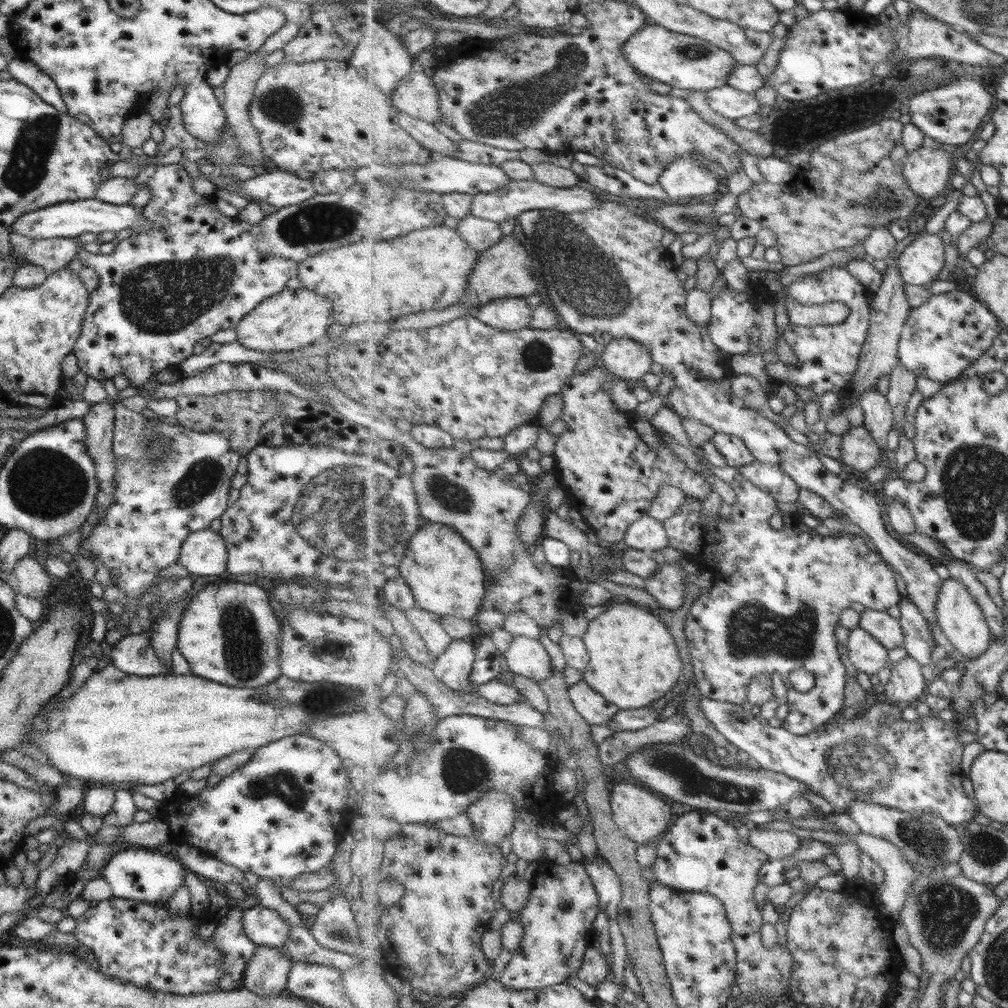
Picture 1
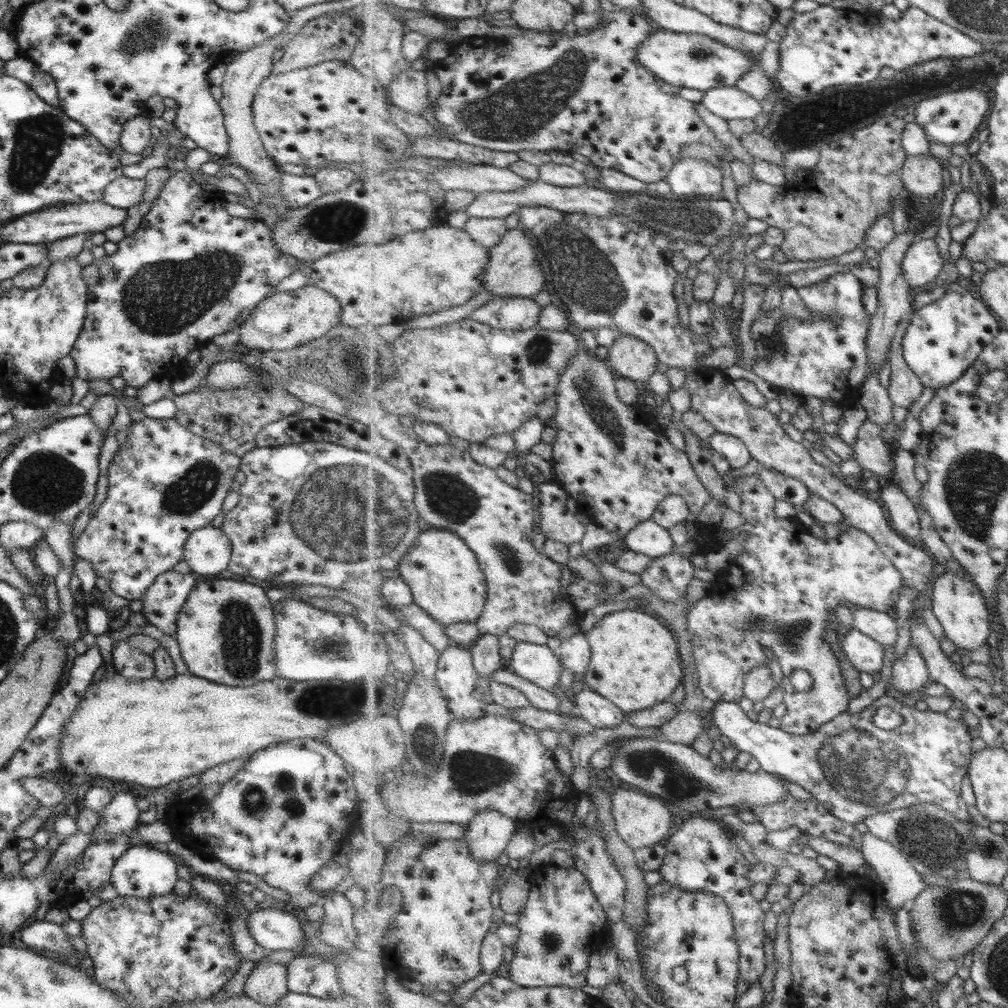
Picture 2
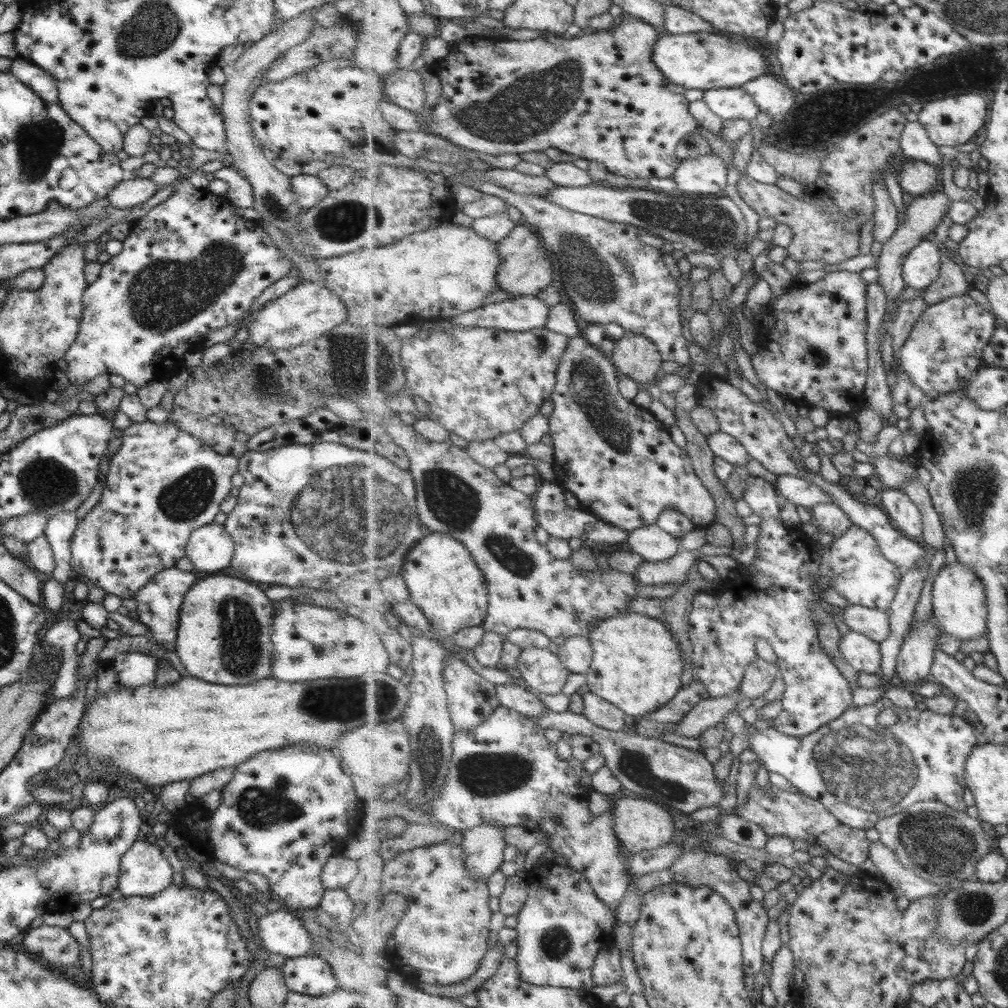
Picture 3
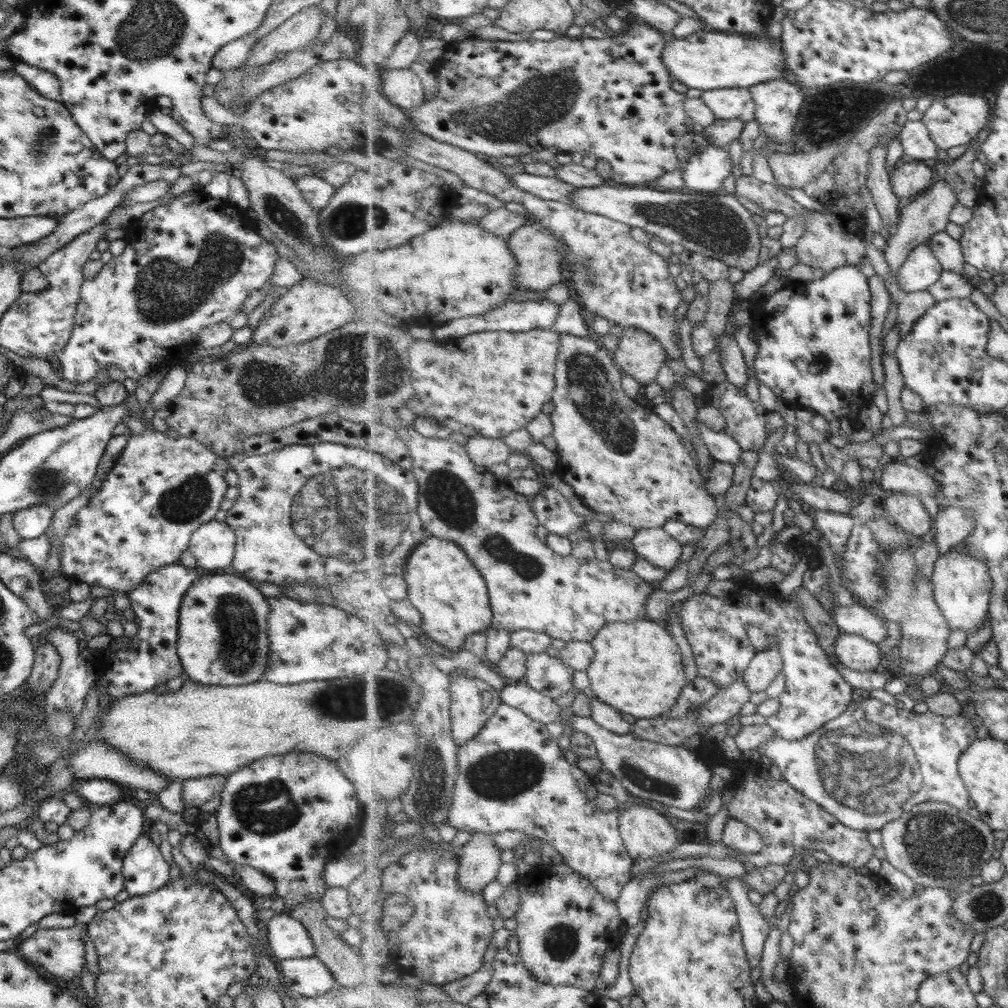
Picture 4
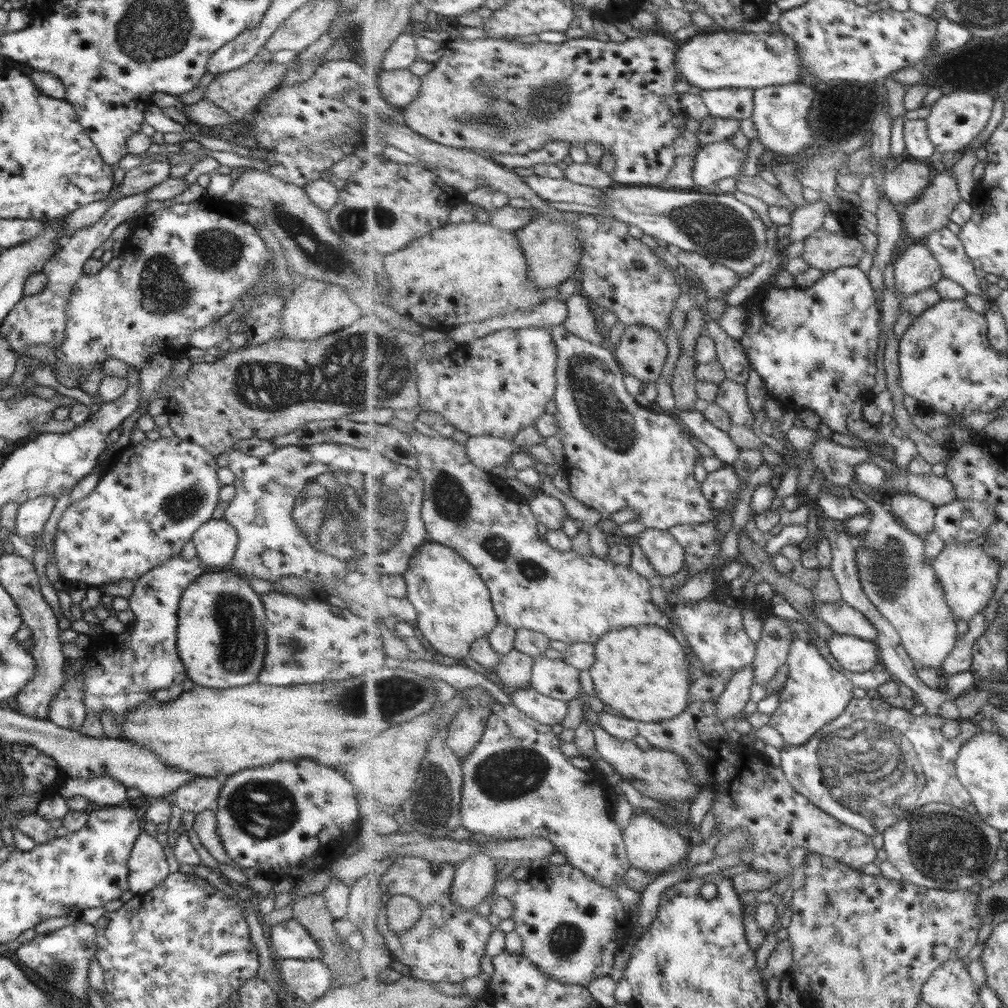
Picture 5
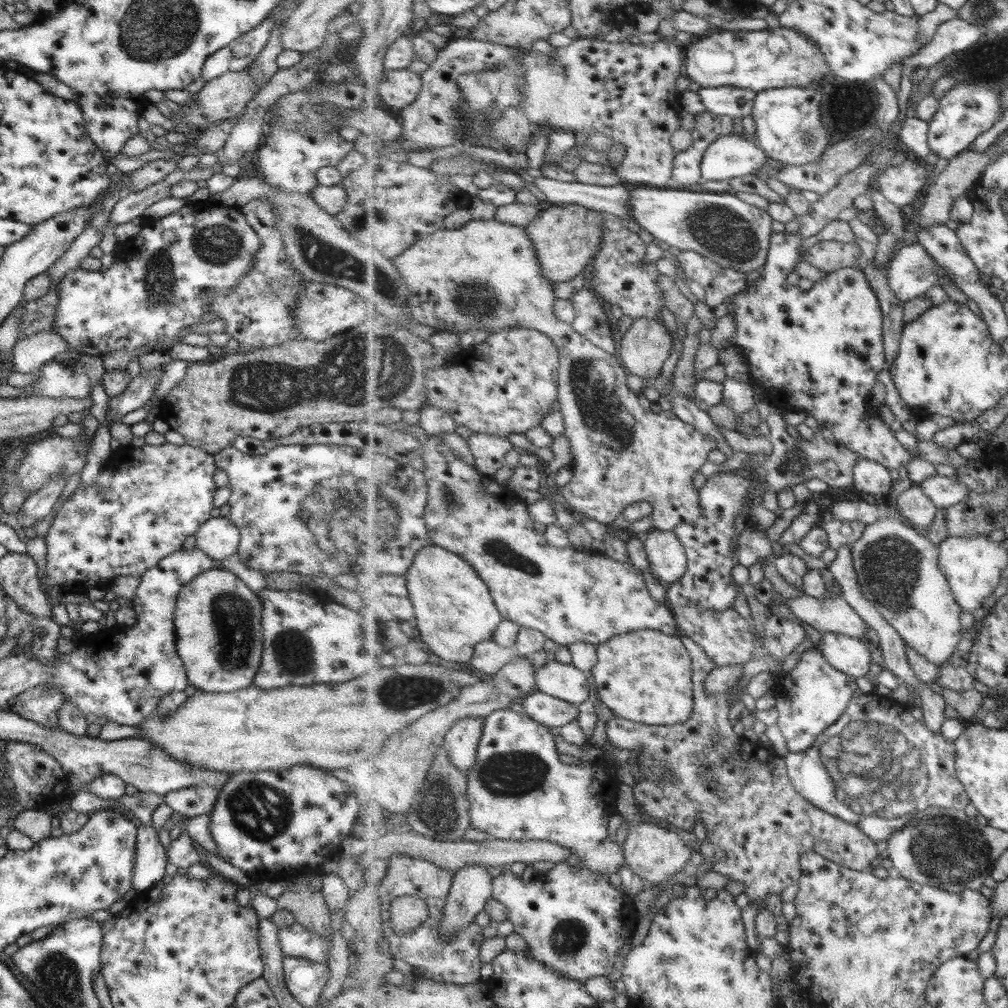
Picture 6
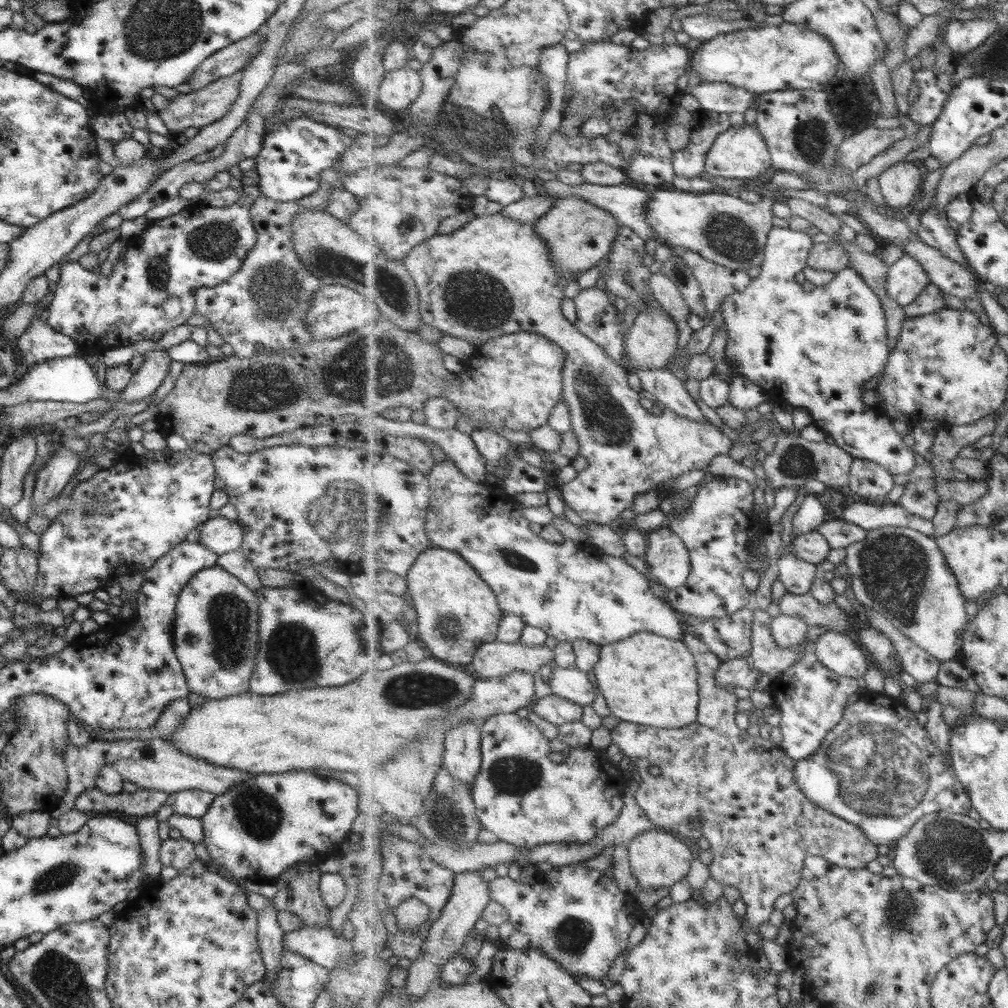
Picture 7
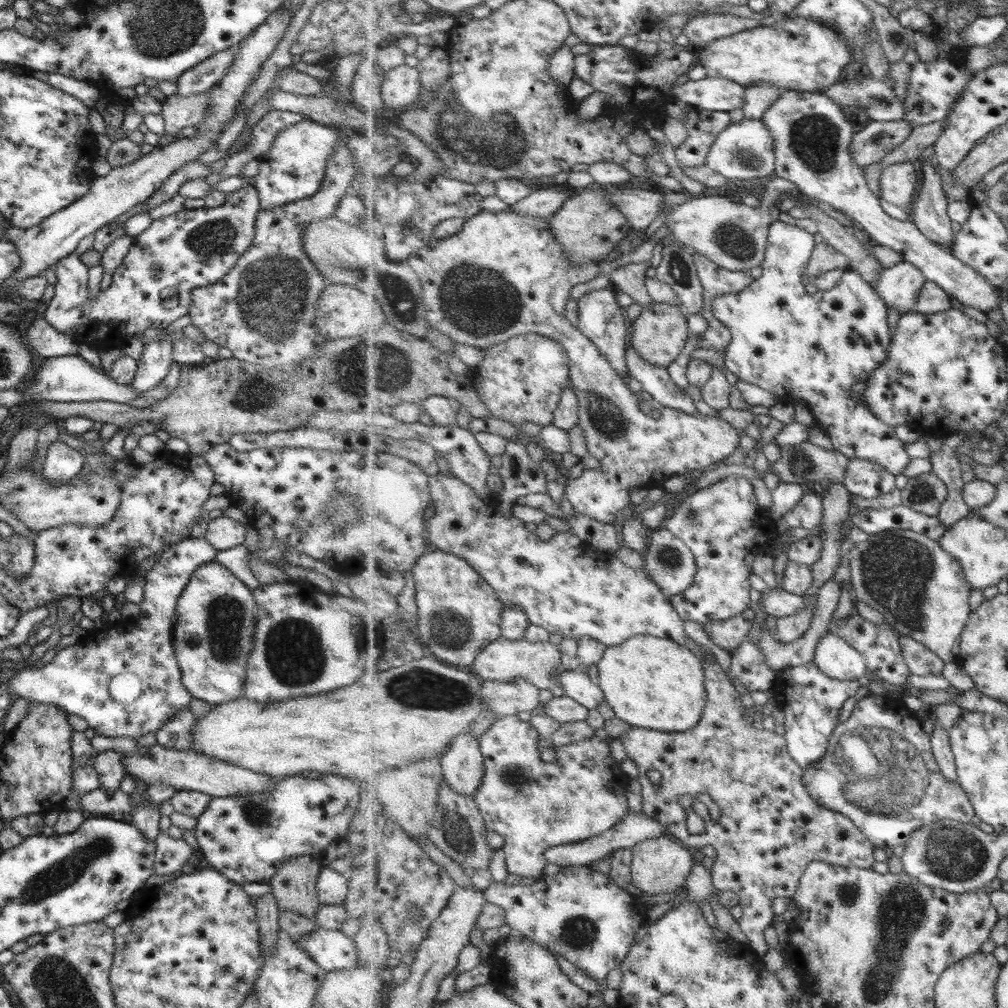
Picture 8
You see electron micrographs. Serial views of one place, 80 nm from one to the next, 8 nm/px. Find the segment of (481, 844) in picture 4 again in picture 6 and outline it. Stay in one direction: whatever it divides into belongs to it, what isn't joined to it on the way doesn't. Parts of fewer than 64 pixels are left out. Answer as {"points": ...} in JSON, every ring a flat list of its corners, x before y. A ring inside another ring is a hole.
{"points":[[476,864,454,873,448,904,440,924,440,932,444,936,456,934,464,926,469,926,492,898,495,877,489,874,488,867,486,864]]}

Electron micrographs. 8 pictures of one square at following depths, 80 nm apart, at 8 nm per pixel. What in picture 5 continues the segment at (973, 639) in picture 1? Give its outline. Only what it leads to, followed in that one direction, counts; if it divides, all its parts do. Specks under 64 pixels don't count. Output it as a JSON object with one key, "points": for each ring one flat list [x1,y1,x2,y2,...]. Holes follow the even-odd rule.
{"points":[[955,542,944,546,943,552,934,560,933,568,940,583,944,586,945,602,951,608,956,620,965,620,968,623,977,614,981,614,989,600,995,594,999,584,999,562,989,556,980,546,969,546,965,542]]}

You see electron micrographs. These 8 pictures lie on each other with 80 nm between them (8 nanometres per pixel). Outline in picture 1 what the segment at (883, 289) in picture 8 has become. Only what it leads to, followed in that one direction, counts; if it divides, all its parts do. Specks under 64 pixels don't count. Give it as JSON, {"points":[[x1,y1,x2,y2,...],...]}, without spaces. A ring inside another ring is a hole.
{"points":[[943,231,934,234,923,232,903,249,898,257,898,266,905,282,929,284,939,276,945,266]]}

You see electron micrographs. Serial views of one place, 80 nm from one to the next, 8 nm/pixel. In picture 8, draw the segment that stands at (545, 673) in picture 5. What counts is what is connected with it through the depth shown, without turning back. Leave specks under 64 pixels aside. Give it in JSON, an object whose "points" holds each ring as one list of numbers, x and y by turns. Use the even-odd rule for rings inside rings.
{"points":[[582,668,567,670,557,676,564,694,580,702,585,708,601,706,606,698,603,689,595,684]]}

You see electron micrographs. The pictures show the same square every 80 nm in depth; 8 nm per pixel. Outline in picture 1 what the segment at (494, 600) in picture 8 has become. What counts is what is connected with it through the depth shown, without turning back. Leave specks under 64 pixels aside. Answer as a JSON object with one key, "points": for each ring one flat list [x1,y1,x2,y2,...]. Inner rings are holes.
{"points":[[424,521,421,529,411,539,408,553,405,554,404,561,401,562,396,572,409,583,418,607,427,610,434,616,447,617,449,615,449,617,475,618,475,614,481,612,488,580,485,564,481,563,477,551,453,527,441,525,440,522]]}

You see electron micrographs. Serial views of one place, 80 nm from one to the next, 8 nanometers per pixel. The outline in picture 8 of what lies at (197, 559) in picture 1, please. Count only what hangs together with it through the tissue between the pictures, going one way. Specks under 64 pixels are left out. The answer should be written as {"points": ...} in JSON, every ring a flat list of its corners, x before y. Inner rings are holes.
{"points":[[221,515,208,521,203,538,215,551,229,550,243,543,245,528,241,523]]}

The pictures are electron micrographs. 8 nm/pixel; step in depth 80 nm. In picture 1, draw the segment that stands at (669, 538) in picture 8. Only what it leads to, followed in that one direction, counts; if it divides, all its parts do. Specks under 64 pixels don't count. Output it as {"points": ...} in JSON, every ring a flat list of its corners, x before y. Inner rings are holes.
{"points":[[647,514,629,526,624,542,627,548,644,552,669,548,668,531,665,530,665,526]]}

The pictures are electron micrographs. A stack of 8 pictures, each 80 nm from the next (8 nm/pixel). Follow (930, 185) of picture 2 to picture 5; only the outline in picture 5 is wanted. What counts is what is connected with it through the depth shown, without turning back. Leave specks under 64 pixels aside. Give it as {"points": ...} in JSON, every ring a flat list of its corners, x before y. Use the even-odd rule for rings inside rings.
{"points":[[903,161,897,165,893,170,887,170,885,178,885,195,895,203,895,206,901,208,901,203,905,205,914,202,921,197,926,189,932,184,931,168,927,163,913,163]]}

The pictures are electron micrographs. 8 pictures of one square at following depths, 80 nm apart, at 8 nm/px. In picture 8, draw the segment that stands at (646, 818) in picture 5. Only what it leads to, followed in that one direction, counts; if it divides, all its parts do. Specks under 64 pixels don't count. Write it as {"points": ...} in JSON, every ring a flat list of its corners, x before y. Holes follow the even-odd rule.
{"points":[[672,836,652,838,636,844,632,848,632,853,634,856,632,862,633,884,646,894,677,892,679,888,685,887,694,867,693,856,691,856,688,847]]}

